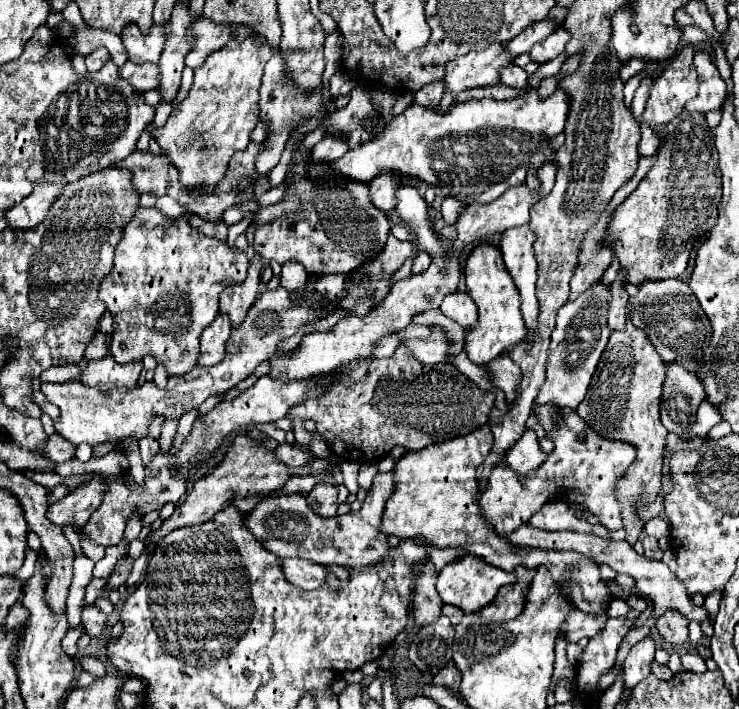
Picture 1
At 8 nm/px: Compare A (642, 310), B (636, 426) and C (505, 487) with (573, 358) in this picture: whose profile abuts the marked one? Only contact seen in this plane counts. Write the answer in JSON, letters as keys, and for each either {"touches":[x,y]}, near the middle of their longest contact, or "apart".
{"A":"apart","B":{"touches":[595,371]},"C":{"touches":[555,408]}}

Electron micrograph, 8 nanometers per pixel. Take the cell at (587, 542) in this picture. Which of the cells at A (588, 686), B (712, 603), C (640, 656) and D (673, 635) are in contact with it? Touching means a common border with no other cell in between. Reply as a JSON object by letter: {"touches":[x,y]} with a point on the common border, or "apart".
{"A":{"touches":[614,662]},"B":{"touches":[708,611]},"C":{"touches":[631,648]},"D":{"touches":[674,611]}}

